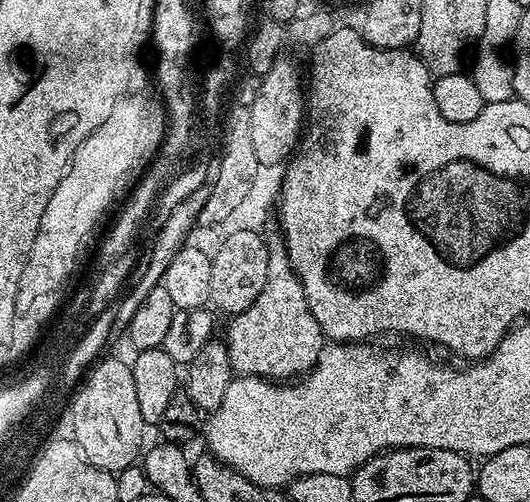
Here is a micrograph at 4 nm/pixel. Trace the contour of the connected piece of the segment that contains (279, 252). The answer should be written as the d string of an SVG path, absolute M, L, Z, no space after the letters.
M282 239L267 240L269 250L269 278L265 290L257 294L257 302L230 321L231 329L225 335L232 369L245 376L262 376L276 382L287 382L302 377L315 367L319 351L325 343L321 326L309 310L305 290L287 257Z

